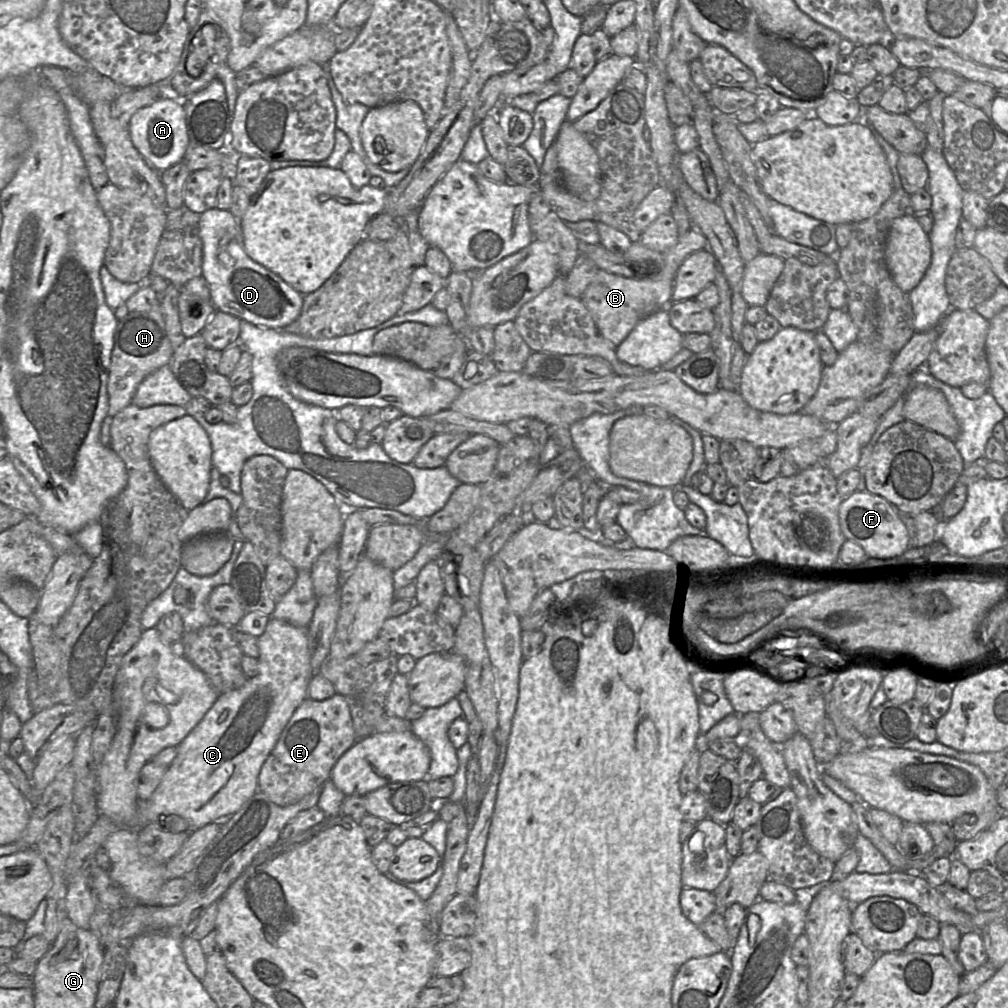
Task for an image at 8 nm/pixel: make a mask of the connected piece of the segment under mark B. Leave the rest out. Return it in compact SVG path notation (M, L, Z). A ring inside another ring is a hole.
M691 228L679 237L677 244L663 254L665 267L652 279L636 280L598 269L582 295L582 302L592 317L601 335L617 347L634 327L653 313L668 308L672 303L672 292L678 268L691 253L708 249L708 240L696 228Z

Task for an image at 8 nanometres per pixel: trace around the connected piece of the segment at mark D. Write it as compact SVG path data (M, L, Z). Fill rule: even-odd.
M214 207L201 213L199 235L203 242L201 276L209 284L210 301L216 311L232 314L262 328L279 330L299 317L304 296L247 255L240 221L229 210Z

